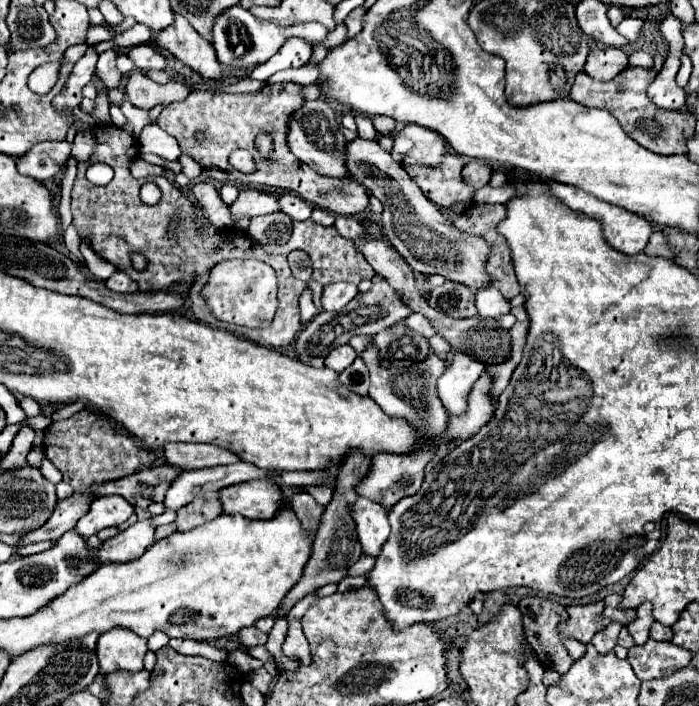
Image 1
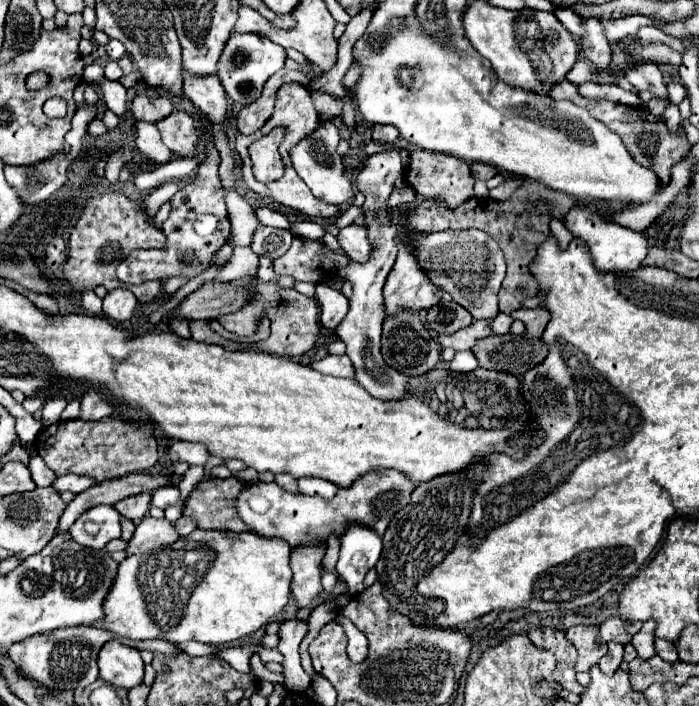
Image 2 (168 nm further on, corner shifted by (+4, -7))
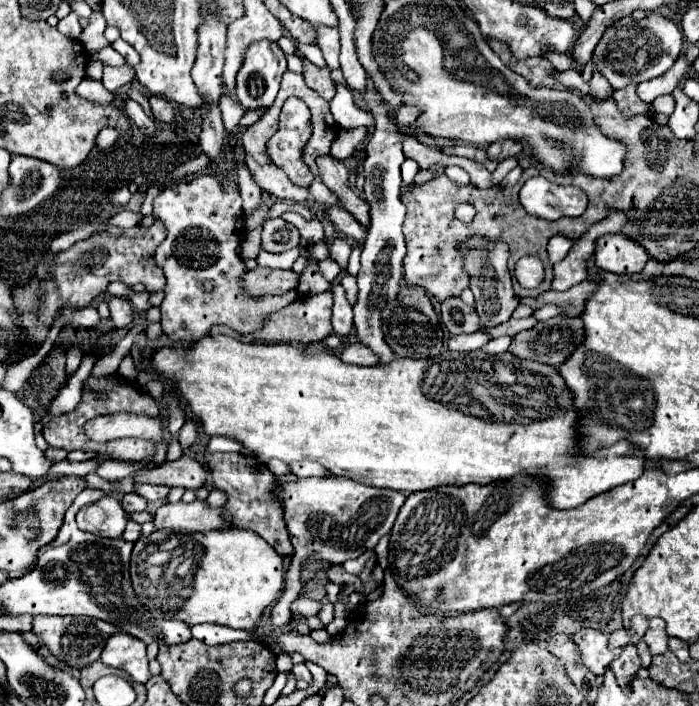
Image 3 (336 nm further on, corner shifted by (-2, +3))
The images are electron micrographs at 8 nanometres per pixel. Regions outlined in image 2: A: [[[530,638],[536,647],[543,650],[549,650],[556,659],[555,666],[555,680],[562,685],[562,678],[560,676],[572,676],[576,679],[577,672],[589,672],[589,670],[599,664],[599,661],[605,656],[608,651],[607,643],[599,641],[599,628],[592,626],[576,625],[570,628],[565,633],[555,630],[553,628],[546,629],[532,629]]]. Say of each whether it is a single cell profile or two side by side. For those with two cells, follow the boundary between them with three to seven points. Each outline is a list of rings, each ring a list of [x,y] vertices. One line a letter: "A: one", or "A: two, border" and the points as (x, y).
A: two, border (565, 633), (565, 638), (575, 651), (574, 670), (576, 672)

